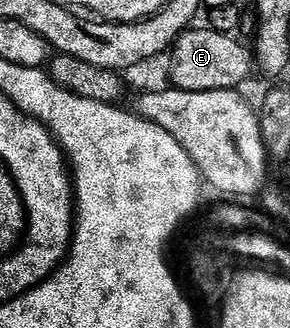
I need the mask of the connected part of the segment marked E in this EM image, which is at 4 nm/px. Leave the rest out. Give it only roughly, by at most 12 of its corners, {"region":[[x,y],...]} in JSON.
{"region":[[189,28],[170,50],[186,91],[241,88],[254,53],[236,37]]}

